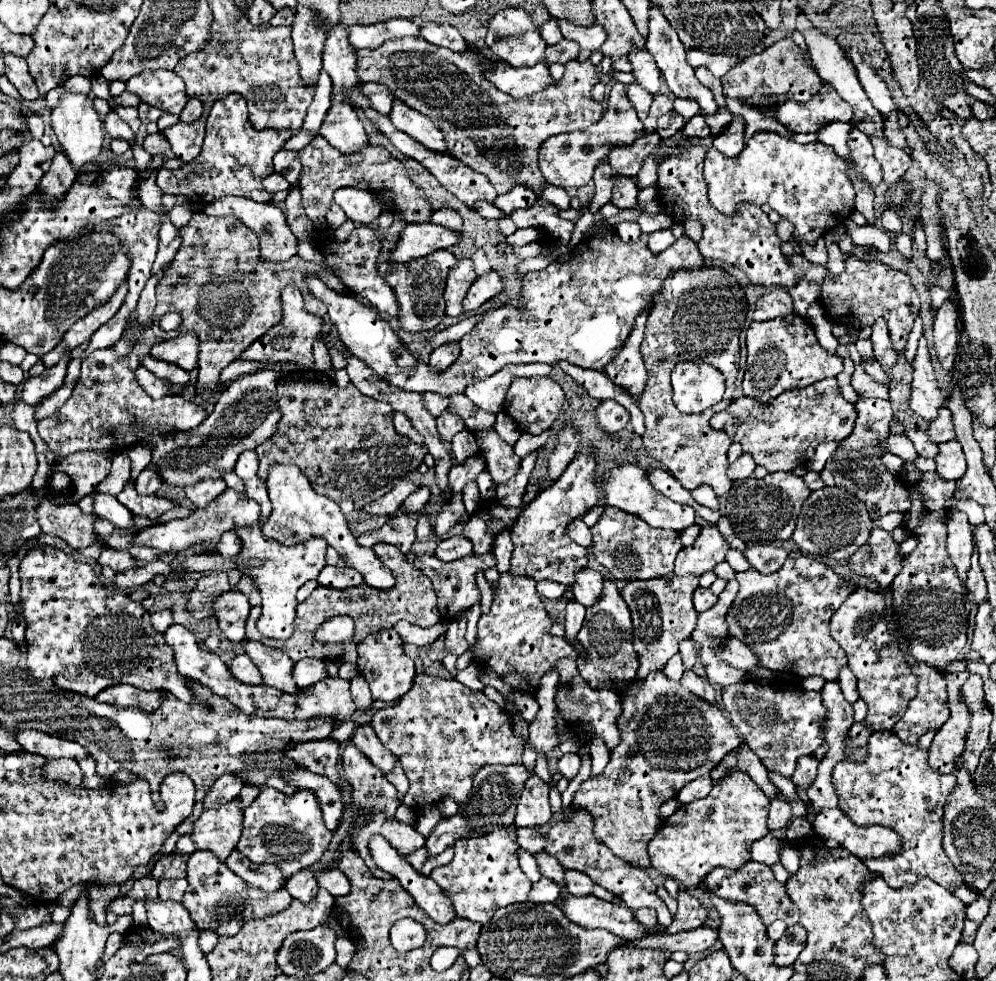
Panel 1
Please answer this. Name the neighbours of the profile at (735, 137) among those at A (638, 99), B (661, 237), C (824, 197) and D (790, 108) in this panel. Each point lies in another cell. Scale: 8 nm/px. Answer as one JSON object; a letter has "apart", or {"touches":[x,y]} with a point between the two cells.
{"A":"apart","B":"apart","C":{"touches":[727,155]},"D":"apart"}

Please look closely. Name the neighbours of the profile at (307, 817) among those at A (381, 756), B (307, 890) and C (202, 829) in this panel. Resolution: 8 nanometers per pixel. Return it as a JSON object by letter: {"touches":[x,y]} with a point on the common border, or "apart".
{"A":"apart","B":{"touches":[294,873]},"C":{"touches":[242,827]}}

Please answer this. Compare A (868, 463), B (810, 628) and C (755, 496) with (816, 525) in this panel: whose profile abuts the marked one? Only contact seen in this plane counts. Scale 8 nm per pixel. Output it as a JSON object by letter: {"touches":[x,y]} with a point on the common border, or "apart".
{"A":{"touches":[854,495]},"B":{"touches":[810,554]},"C":{"touches":[799,514]}}

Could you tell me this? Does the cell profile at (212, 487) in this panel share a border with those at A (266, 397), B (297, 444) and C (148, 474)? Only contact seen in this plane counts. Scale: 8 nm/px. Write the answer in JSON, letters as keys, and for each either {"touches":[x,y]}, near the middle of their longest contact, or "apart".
{"A":{"touches":[203,479]},"B":"apart","C":"apart"}

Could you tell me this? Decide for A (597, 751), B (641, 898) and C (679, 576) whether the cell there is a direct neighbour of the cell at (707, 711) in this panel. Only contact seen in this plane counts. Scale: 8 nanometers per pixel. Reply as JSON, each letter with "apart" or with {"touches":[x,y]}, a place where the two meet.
{"A":{"touches":[604,766]},"B":{"touches":[603,843]},"C":{"touches":[642,683]}}

